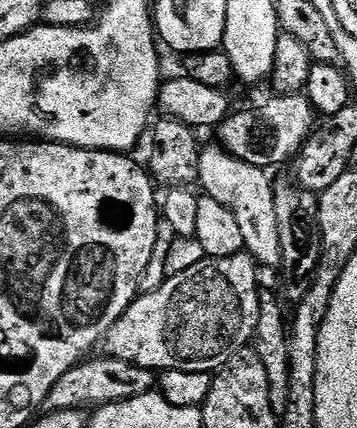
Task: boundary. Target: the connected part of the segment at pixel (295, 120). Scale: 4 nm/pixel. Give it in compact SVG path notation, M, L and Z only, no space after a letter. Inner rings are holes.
M304 93L281 94L274 97L266 107L256 112L244 111L241 115L231 114L222 125L224 131L223 148L236 158L252 164L252 166L263 169L270 169L272 165L278 165L288 160L295 152L296 154L305 146L307 139L313 134L317 126L317 112L307 96Z

